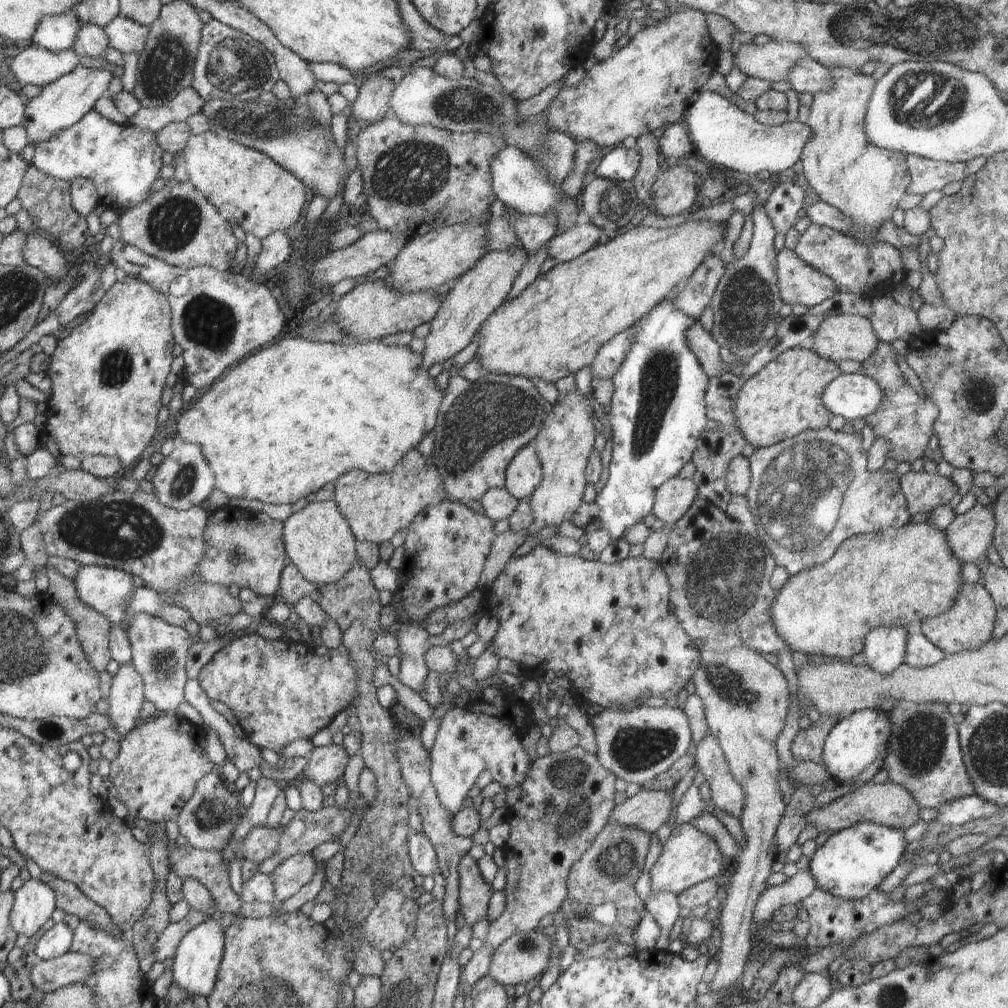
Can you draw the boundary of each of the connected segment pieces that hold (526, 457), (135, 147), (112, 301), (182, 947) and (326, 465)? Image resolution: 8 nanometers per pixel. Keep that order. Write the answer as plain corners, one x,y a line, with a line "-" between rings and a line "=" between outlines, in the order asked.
533,443
521,448
510,461
503,486
518,500
528,498
538,488
543,477
541,462
=
92,109
70,128
59,130
51,139
41,142
30,162
42,172
69,183
78,177
92,179
99,194
99,204
126,212
152,193
150,186
164,165
163,150
156,135
134,125
114,123
=
124,276
122,280
117,280
104,296
97,302
97,305
86,314
81,324
70,331
70,334
64,339
60,339
55,347
51,357
49,370
46,372
51,376
51,386
54,389
52,396
48,400
48,406
55,410
56,416
48,418
45,422
45,428
38,435
38,448
46,449
59,462
65,456
74,456
78,460
84,460
86,457
94,455
115,456
121,462
122,470
126,466
133,468
142,458
142,452
150,444
154,431
158,426
158,411
162,405
162,389
166,385
166,378
170,374
170,364
172,364
172,347
175,340
171,327
171,306
168,299
150,284
143,280
131,276
=
208,918
200,923
196,928
187,932
177,946
174,963
171,967
173,981
189,993
207,998
214,988
224,947
225,929
220,926
220,922
=
300,337
287,338
261,349
242,359
237,366
228,370
222,380
216,380
196,401
190,402
177,415
177,437
187,443
200,446
202,454
215,476
215,488
228,498
248,498
268,504
295,503
301,498
320,490
326,483
334,483
336,478
346,474
352,468
364,470
368,474
389,473
397,462
410,450
416,449
418,442
426,433
432,432
437,423
437,414
444,391
436,388
436,379
430,380
428,371
421,368
421,355
415,354
408,347
400,347
394,342
385,345
380,341
368,341
348,345
332,343
313,343

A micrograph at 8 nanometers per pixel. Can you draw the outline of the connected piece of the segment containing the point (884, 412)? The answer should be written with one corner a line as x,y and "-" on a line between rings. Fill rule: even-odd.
879,341
873,355
862,365
862,374
870,376
879,385
883,394
880,408
869,417
866,424
872,428
879,439
886,439
889,444
888,457
896,462
912,462
924,457
928,442
933,435
933,426
937,419
938,409
929,395
921,398
904,379
892,343

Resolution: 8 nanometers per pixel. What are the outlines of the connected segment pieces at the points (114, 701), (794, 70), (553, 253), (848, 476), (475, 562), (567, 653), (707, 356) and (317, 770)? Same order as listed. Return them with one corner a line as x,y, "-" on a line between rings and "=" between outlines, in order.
131,662
119,666
113,676
107,701
113,728
124,738
126,733
138,726
141,708
146,701
141,674
=
804,57
787,70
787,82
798,93
815,95
816,92
829,91
833,78
828,68
810,57
=
590,222
574,225
550,240
549,258
554,258
557,264
574,260
595,247
603,232
604,230
=
830,427
821,428
819,431
808,429
797,434
795,437
780,441
769,447
760,447
754,449
752,456
749,458
751,466
751,485
745,494
749,502
750,513
754,518
755,527
758,531
760,542
772,553
775,564
786,568
789,576
797,575
800,571
824,564
837,551
837,548
846,540
855,536
867,535
885,531
886,529
897,529
908,523
911,518
905,496
902,494
899,483
899,475
896,471
888,471
884,468
877,471
871,471
867,465
869,453
862,448
861,434
859,430
851,433
844,431
835,431
=
452,500
426,507
414,517
403,544
407,560
397,588
406,618
425,625
430,611
464,598
478,586
487,554
491,551
492,538
496,536
494,522
488,515
480,515
474,509
=
536,544
528,554
512,557
504,565
502,572
496,576
488,592
484,592
485,600
488,600
486,604
491,604
490,614
492,617
497,616
499,620
497,634
494,635
490,646
494,648
500,659
510,658
510,660
518,662
525,671
540,667
544,672
549,670
551,676
564,675
568,677
572,681
574,697
578,702
590,700
590,702
600,704
604,709
610,709
613,705
624,705
636,700
644,702
651,696
660,696
660,698
668,700
680,692
680,689
685,689
688,679
696,674
701,659
701,651
698,650
697,644
694,644
694,641
686,634
675,614
671,614
667,610
670,603
670,592
670,581
659,561
651,561
641,556
627,557
617,563
602,563
601,561
586,560
579,554
560,554
545,545
=
699,320
689,327
686,338
690,350
698,358
700,366
709,377
717,377
725,372
725,366
719,355
719,344
700,324
=
335,743
325,747
314,747
309,755
309,762
293,784
297,783
298,779
310,779
320,790
325,784
342,778
349,760
346,749

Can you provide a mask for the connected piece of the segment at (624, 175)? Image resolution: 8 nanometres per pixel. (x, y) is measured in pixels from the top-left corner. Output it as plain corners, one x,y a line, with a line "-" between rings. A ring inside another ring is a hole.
620,144
603,152
595,176
615,181
632,181
637,173
640,155

